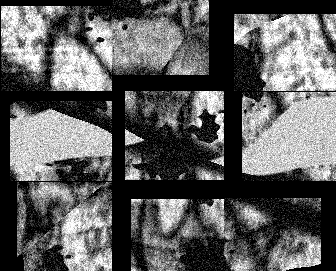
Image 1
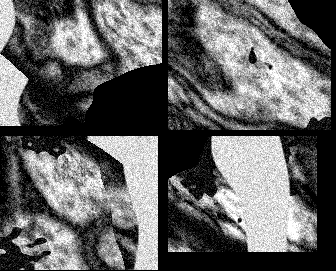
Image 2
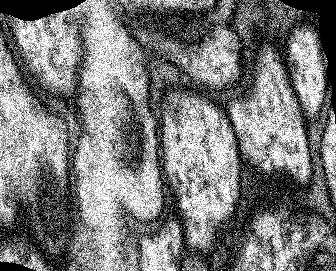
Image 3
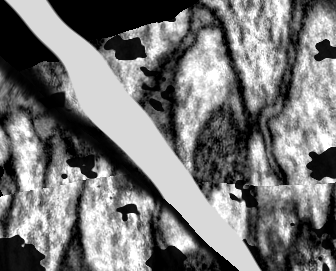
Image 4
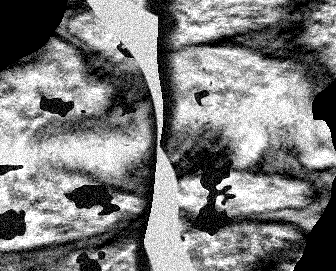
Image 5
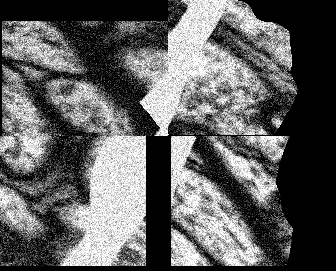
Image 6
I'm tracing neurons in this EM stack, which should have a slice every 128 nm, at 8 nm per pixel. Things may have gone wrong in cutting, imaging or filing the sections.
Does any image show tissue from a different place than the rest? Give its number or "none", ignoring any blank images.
none

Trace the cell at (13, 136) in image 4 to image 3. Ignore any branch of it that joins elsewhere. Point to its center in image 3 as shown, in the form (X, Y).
(304, 59)

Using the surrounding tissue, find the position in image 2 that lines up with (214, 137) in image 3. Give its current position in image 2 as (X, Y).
(68, 193)

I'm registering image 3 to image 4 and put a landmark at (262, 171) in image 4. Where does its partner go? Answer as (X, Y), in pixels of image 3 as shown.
(82, 169)

